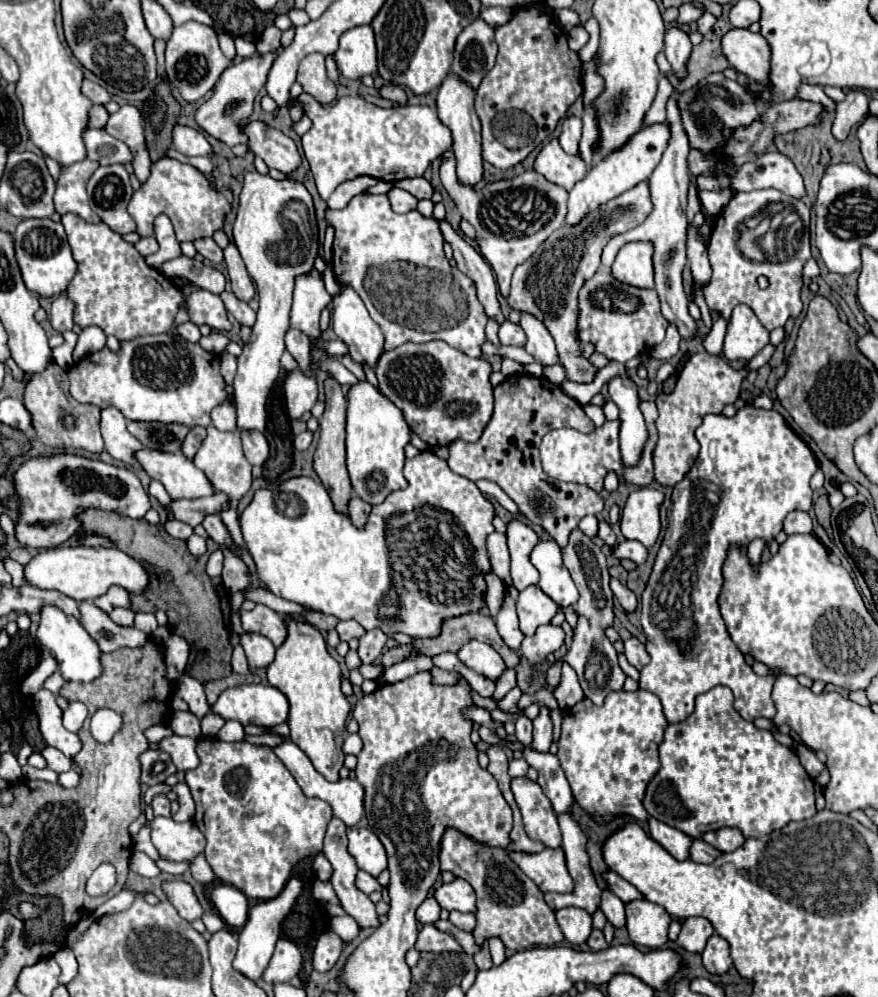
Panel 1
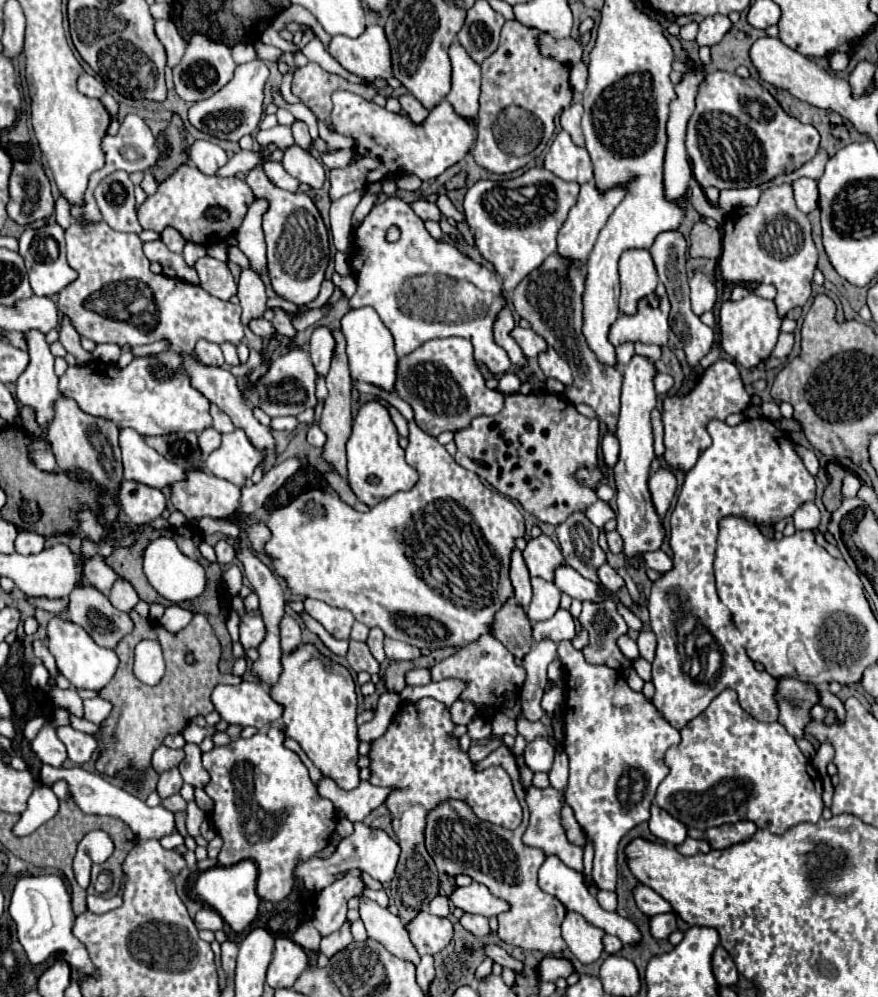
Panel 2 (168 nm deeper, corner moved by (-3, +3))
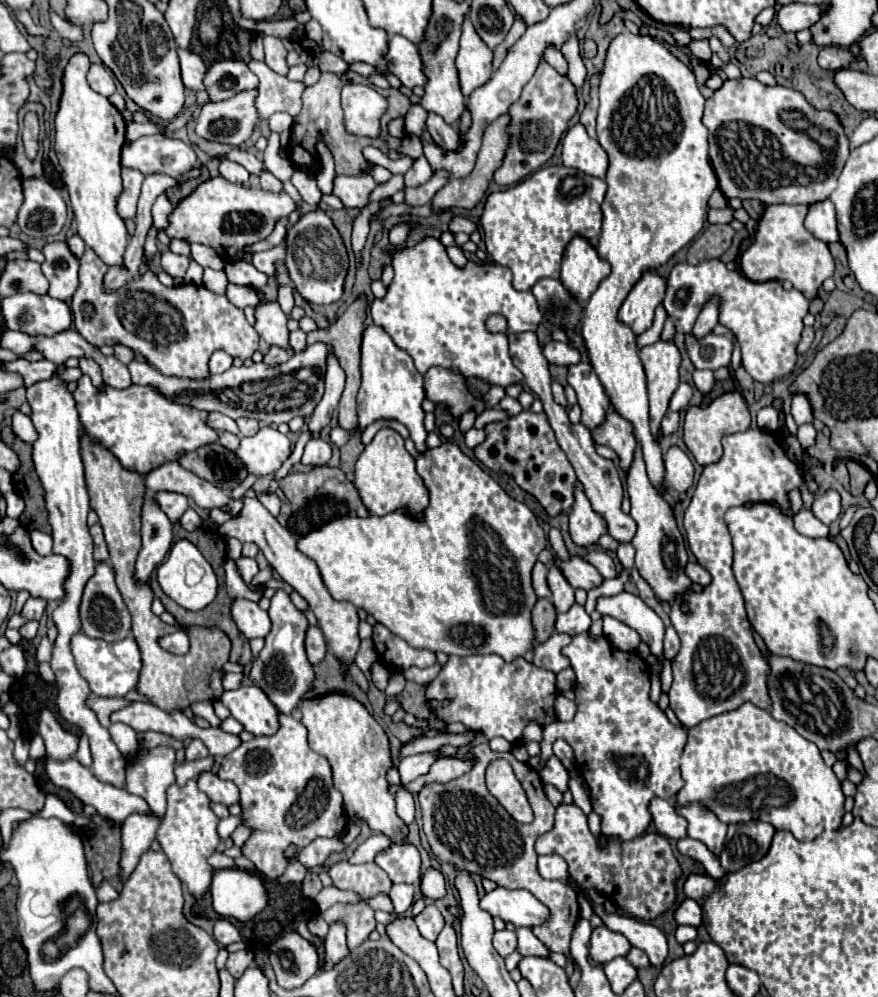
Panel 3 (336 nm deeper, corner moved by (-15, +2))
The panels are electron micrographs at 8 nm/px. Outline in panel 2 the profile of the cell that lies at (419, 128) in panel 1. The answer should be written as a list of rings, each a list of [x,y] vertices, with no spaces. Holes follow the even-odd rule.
[[[338,91],[334,93],[332,125],[338,133],[356,139],[356,161],[352,161],[344,169],[328,171],[332,201],[356,189],[366,189],[380,179],[396,177],[406,171],[418,175],[422,181],[436,179],[448,167],[462,161],[476,143],[476,123],[458,115],[448,101],[442,101],[436,109],[432,109],[424,125],[414,125],[408,115],[390,113],[384,107],[362,99],[356,93]]]

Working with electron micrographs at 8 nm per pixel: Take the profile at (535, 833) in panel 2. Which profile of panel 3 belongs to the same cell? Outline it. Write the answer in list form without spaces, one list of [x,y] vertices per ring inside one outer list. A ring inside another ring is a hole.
[[[562,802],[560,806],[556,806],[554,828],[548,830],[548,834],[536,838],[536,854],[562,856],[568,862],[570,874],[584,890],[592,886],[598,888],[618,908],[626,910],[630,916],[636,916],[640,920],[654,920],[676,898],[674,880],[680,874],[680,866],[664,836],[642,834],[626,844],[618,844],[616,840],[606,840],[606,850],[600,850],[596,838],[588,830],[586,816],[576,804]]]

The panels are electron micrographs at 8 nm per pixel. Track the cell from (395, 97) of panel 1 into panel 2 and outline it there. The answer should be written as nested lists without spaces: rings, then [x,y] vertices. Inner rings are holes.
[[[410,93],[408,95],[402,95],[400,97],[400,105],[402,105],[402,111],[412,119],[414,125],[422,125],[428,117],[428,111],[420,105],[420,101],[416,101],[416,97],[412,97]]]

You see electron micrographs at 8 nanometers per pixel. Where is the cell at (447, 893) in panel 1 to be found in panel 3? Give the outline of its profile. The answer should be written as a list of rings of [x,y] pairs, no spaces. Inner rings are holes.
[[[494,888],[480,898],[480,908],[492,916],[500,916],[504,922],[512,922],[516,928],[538,926],[548,918],[548,908],[528,890]]]

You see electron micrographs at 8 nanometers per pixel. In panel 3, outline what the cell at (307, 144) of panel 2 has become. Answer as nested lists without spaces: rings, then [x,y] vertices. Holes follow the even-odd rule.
[[[320,142],[320,146],[316,146],[316,150],[320,150],[320,166],[316,172],[316,180],[318,180],[318,188],[324,194],[332,192],[332,180],[334,180],[334,162],[332,162],[332,154],[328,154],[328,148],[324,146],[324,142]]]

